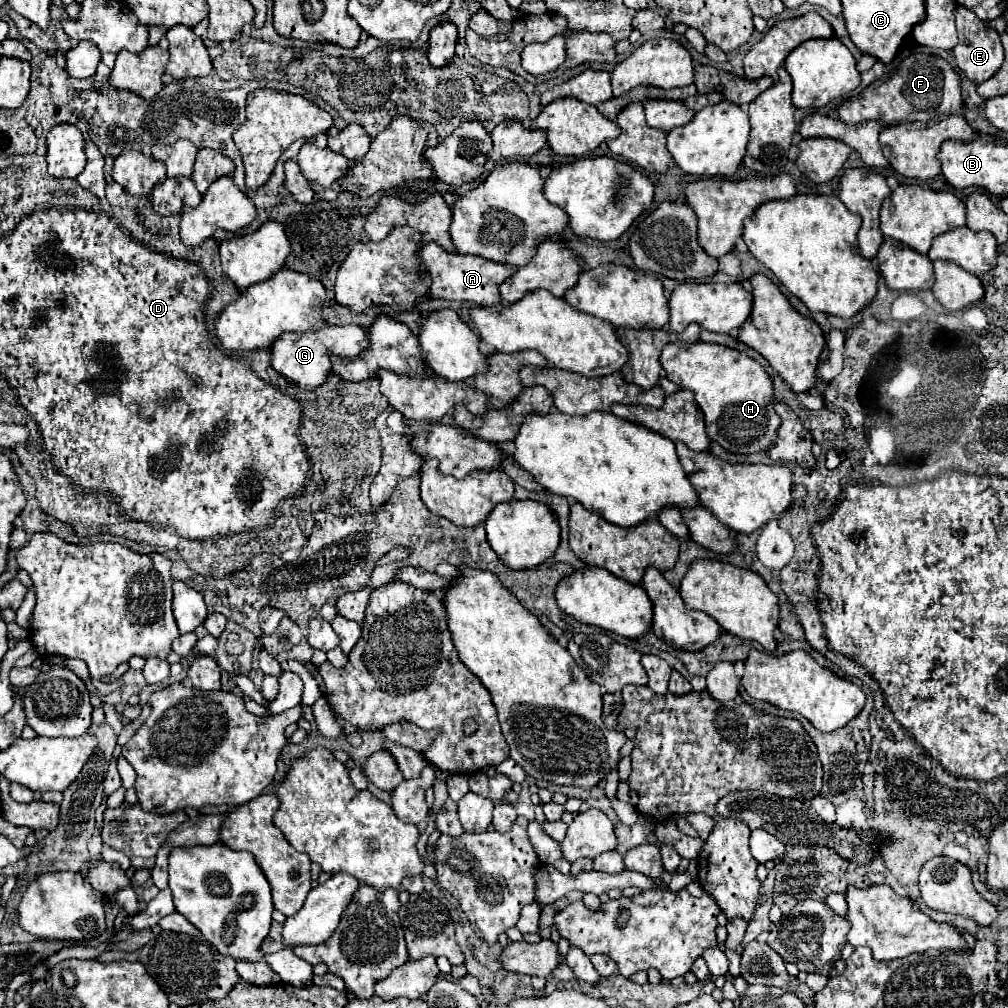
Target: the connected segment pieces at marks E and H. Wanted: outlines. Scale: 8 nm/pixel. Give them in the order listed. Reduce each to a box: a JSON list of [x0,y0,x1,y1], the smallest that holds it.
[[952,5,1004,83],[660,343,780,453]]

